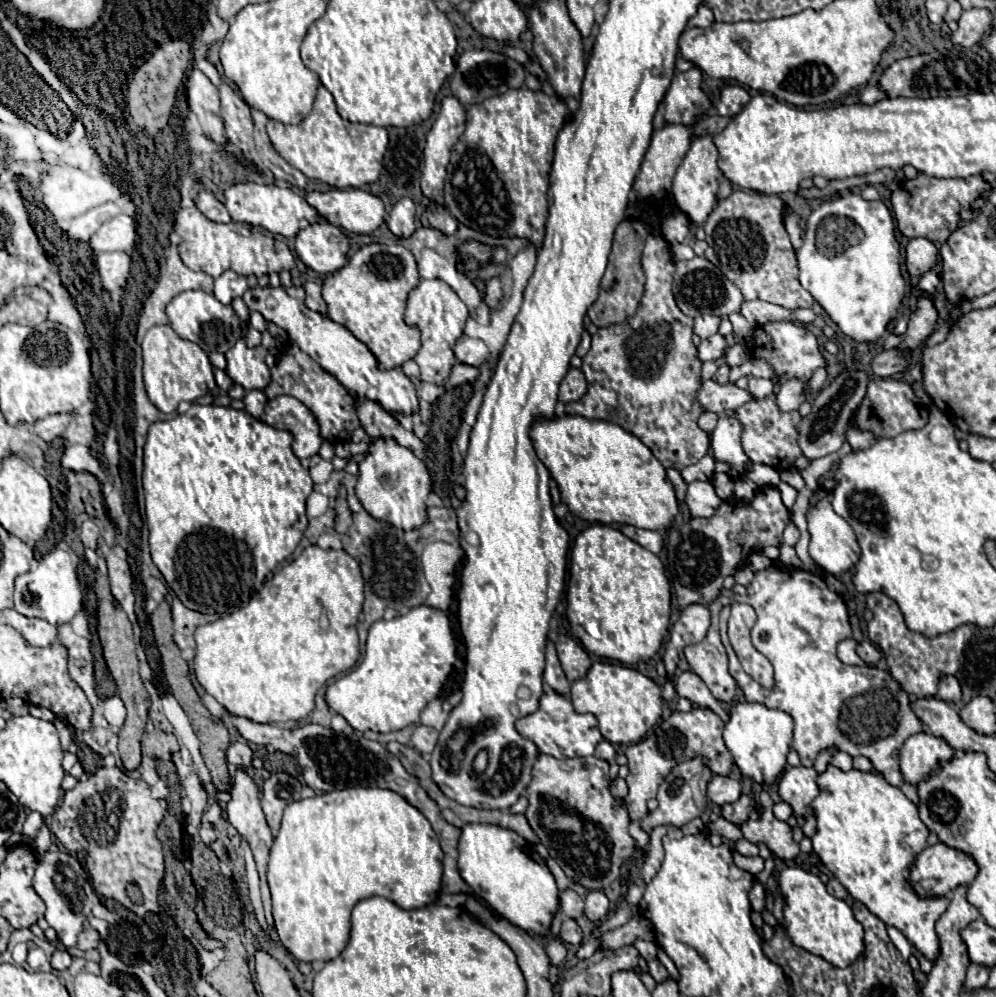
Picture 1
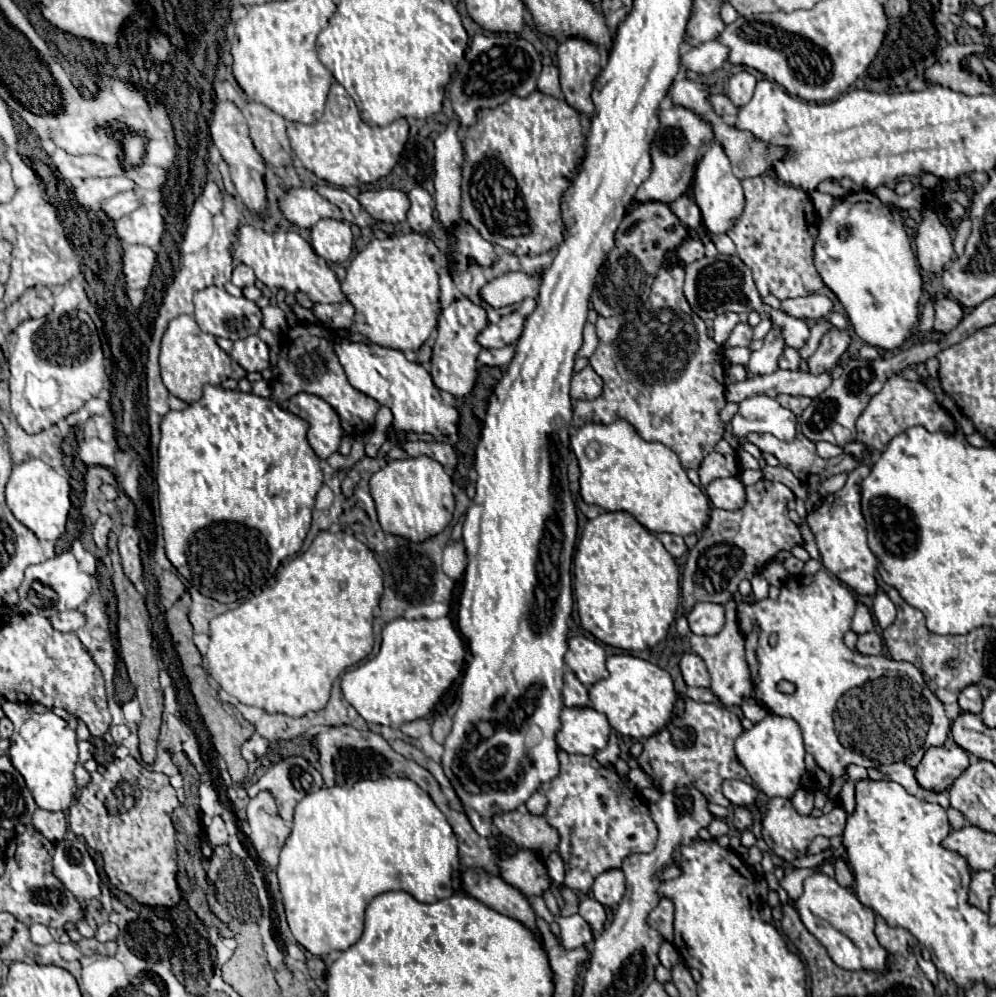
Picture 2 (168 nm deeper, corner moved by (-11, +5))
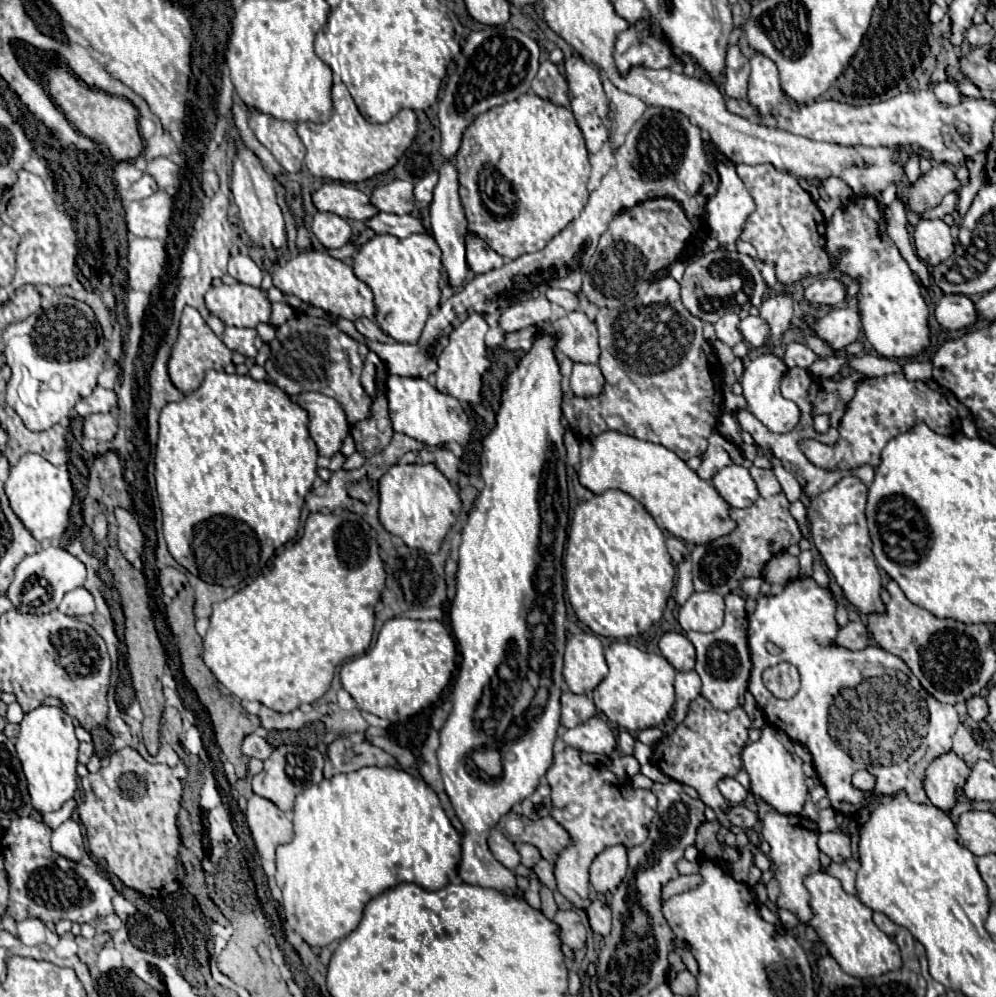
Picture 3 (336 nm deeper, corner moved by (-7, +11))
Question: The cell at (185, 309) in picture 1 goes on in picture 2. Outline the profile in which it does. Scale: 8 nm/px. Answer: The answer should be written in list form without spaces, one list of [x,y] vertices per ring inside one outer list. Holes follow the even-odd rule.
[[[221,287],[201,289],[195,293],[193,301],[195,301],[195,321],[199,323],[199,327],[203,327],[203,331],[207,331],[215,337],[227,337],[231,341],[237,341],[237,339],[255,335],[261,327],[263,315],[261,315],[261,309],[257,307],[257,303],[253,303],[245,297],[233,297]]]

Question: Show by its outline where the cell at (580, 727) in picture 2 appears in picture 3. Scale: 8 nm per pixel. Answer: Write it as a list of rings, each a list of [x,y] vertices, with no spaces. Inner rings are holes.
[[[597,715],[591,717],[591,719],[587,719],[585,723],[573,727],[573,729],[565,729],[563,735],[561,735],[561,739],[569,747],[575,747],[575,749],[585,751],[585,753],[609,755],[615,749],[615,733]]]

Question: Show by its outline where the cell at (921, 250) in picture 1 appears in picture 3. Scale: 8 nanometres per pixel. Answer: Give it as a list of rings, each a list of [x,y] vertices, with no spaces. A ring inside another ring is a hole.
[[[919,219],[915,233],[915,253],[927,265],[939,265],[955,251],[955,239],[943,219]]]

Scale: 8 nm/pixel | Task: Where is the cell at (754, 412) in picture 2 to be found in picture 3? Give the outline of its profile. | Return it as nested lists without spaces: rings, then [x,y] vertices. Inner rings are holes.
[[[765,353],[765,355],[755,357],[741,377],[743,397],[747,401],[745,409],[751,415],[755,415],[773,433],[789,433],[799,421],[799,407],[793,401],[787,401],[779,391],[779,383],[781,383],[781,377],[785,375],[785,371],[787,371],[787,367],[779,357]]]

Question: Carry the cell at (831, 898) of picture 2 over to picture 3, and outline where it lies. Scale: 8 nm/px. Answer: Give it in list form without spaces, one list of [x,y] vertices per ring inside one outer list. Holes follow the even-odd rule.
[[[819,871],[807,875],[803,883],[811,895],[809,905],[813,917],[809,919],[809,925],[817,931],[821,943],[845,973],[853,977],[877,977],[901,967],[899,947],[881,929],[875,927],[875,923],[871,921],[873,911],[865,907],[855,895],[845,893],[835,877]]]

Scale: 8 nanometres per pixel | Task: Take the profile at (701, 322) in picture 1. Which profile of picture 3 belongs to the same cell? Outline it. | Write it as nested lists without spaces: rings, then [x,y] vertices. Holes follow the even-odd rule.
[[[725,313],[725,315],[715,323],[717,339],[721,339],[723,343],[727,343],[729,347],[733,347],[733,345],[737,345],[739,341],[743,341],[737,325],[739,325],[737,313]]]

